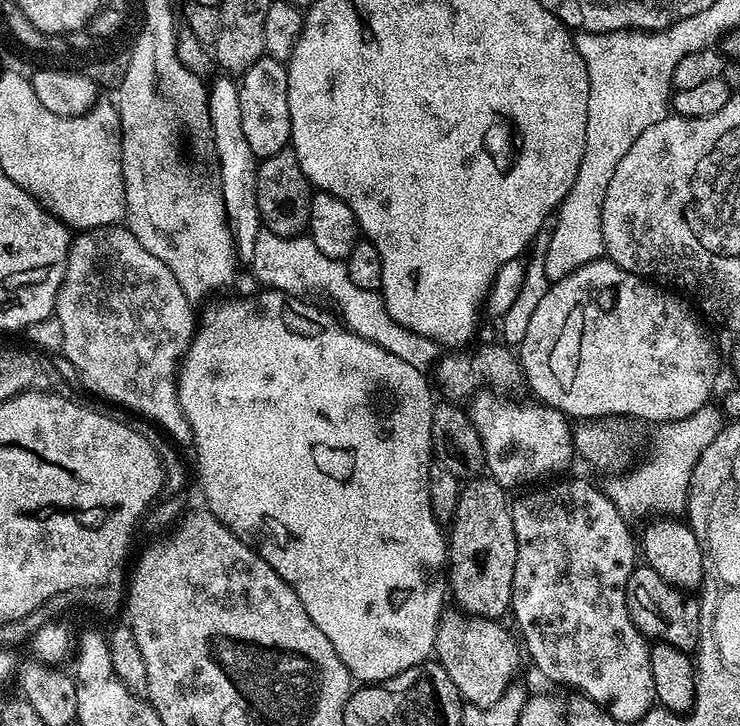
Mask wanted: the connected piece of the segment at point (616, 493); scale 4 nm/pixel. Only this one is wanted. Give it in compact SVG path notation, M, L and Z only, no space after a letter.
M705 406L697 410L692 416L688 416L684 420L669 420L668 425L672 428L672 468L668 464L649 464L648 462L640 462L633 472L625 471L623 474L616 474L611 477L612 480L606 485L608 497L614 502L616 509L626 518L632 516L644 516L649 514L659 514L664 518L676 518L687 509L688 506L688 487L690 486L690 478L694 466L698 462L698 458L702 454L702 450L706 450L706 446L710 446L710 442L714 442L714 438L718 438L722 427L722 413L719 407Z

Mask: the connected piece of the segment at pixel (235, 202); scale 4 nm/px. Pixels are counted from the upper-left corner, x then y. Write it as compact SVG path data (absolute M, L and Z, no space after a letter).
M220 74L208 88L207 127L212 128L212 144L216 147L216 164L220 167L220 197L226 210L228 228L236 243L236 255L241 261L254 258L254 242L262 230L258 210L258 158L246 143L242 131L242 102L239 83L231 75Z

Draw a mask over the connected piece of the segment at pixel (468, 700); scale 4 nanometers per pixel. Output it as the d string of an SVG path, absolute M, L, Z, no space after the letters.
M445 610L440 614L440 621L436 627L434 656L444 667L446 674L450 674L450 682L454 682L460 699L465 705L474 708L494 706L494 702L498 702L498 698L502 698L502 694L506 694L509 684L517 679L516 671L520 668L522 650L517 639L514 636L512 638L502 625L503 623L495 620L487 620L481 616L469 616L459 610Z

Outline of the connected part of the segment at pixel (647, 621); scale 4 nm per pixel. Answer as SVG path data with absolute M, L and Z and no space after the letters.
M637 566L632 571L630 578L626 582L626 606L628 607L630 618L634 622L634 626L649 641L669 644L675 648L683 648L685 650L695 649L698 642L698 634L700 633L699 599L695 595L689 594L685 589L676 588L670 582L658 578L658 574L654 574L652 568Z

